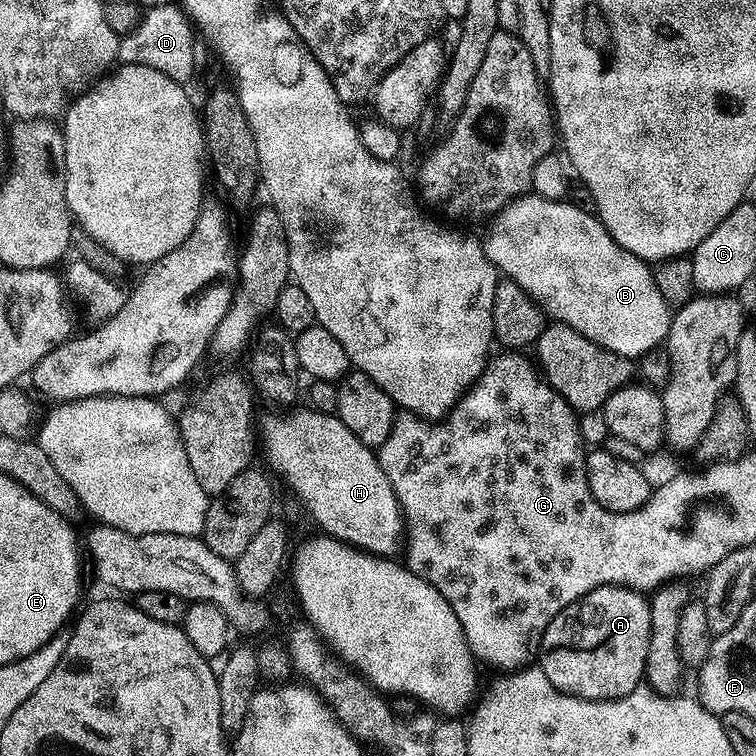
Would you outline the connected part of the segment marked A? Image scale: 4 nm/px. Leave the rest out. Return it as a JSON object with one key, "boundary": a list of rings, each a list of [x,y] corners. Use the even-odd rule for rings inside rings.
{"boundary":[[[603,584],[566,606],[546,626],[538,667],[566,694],[583,700],[617,700],[641,687],[649,642],[648,600],[635,588]]]}

